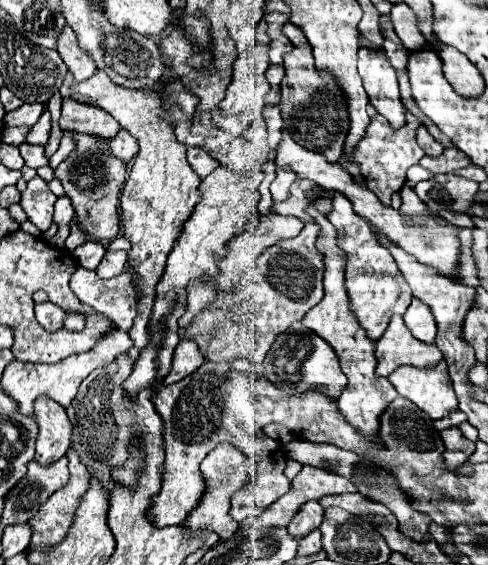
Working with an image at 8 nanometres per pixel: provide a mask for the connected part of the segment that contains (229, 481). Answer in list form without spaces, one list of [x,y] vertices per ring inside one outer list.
[[[218,444],[202,462],[202,474],[206,474],[206,492],[200,500],[200,506],[186,518],[184,526],[188,528],[214,528],[220,526],[222,522],[226,522],[230,516],[228,516],[228,504],[230,504],[230,496],[234,494],[234,490],[242,488],[248,478],[250,478],[250,472],[248,472],[248,466],[246,466],[246,456],[236,450],[232,444]]]

